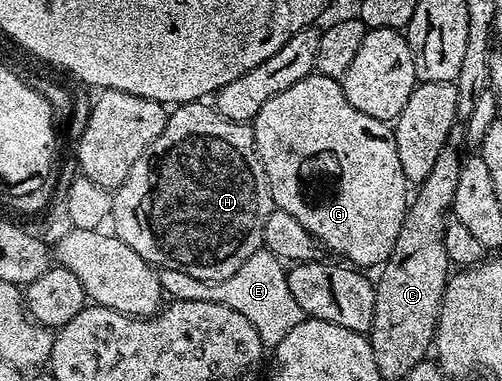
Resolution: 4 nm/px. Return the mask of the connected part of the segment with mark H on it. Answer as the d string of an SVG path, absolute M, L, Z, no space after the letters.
M205 101L182 103L174 106L168 112L163 125L163 133L159 133L159 137L155 137L155 141L151 141L151 145L147 145L143 157L139 157L139 161L135 161L135 165L131 165L131 173L127 173L123 185L119 185L112 192L111 224L113 223L113 227L111 227L111 231L131 249L135 249L135 253L139 253L139 257L143 257L147 262L152 263L154 268L179 269L179 273L199 277L199 281L222 283L224 279L236 273L239 265L243 265L243 261L247 261L247 257L251 257L255 252L262 250L263 247L263 210L261 211L261 203L257 200L259 160L252 126L249 123L231 121L220 115L216 106L209 104L208 107L207 104L208 102Z

